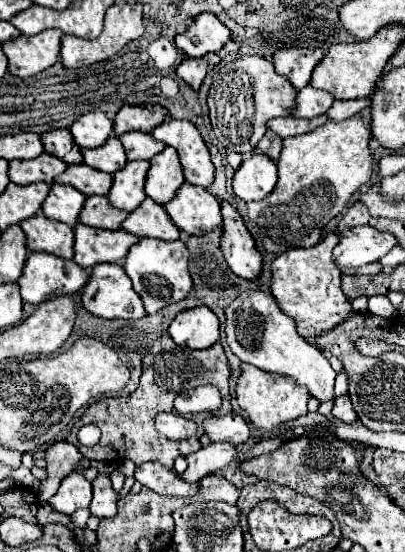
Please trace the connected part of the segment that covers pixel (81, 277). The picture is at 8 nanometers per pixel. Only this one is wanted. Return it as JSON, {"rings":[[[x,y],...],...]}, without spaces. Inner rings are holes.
{"rings":[[[29,253],[17,283],[23,301],[39,305],[53,297],[81,291],[87,277],[89,271],[75,261],[65,261],[51,253]]]}

